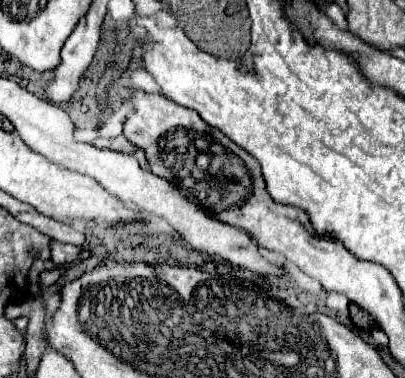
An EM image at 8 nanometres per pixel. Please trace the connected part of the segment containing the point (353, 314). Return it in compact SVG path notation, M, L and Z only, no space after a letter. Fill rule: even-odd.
M356 304L350 306L350 318L362 330L374 330L376 328L376 320L368 312L364 312L360 306L356 306Z

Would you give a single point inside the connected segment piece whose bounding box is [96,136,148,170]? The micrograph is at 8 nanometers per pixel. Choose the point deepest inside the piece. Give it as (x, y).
(121, 144)

